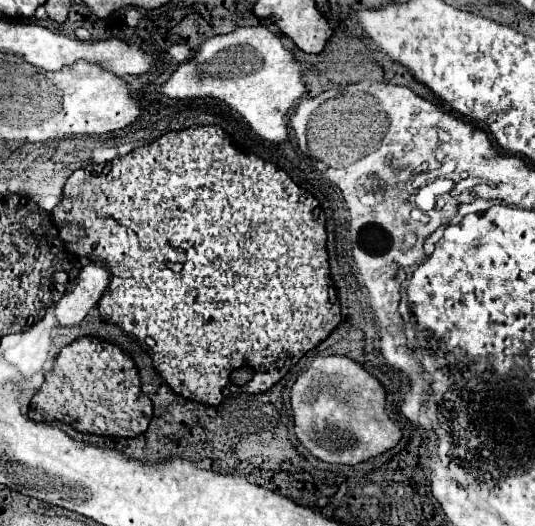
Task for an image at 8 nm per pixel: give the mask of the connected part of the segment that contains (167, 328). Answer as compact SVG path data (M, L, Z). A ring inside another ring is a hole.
M193 125L183 131L171 131L123 157L115 157L109 163L93 163L77 169L67 179L63 199L51 215L59 229L59 239L65 243L67 251L87 259L89 263L101 263L109 269L111 281L97 307L101 317L131 335L149 353L153 367L167 381L167 385L177 395L183 395L191 401L217 407L225 399L227 385L231 385L231 393L235 393L233 389L241 393L269 391L309 349L327 339L327 335L339 323L339 303L331 303L331 277L325 251L325 215L319 209L317 199L295 185L295 181L277 165L263 161L255 154L237 151L231 143L231 137L219 125ZM147 337L155 341L153 347L145 343ZM253 377L255 385L247 385Z

